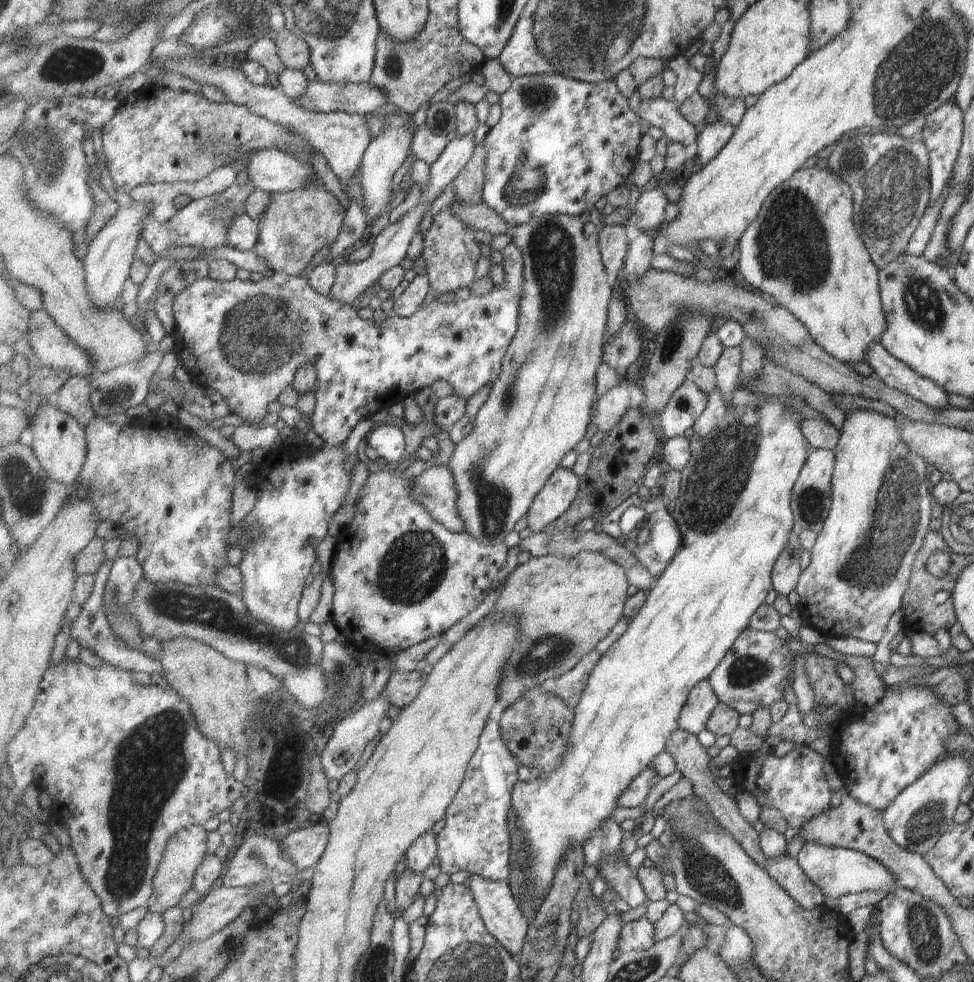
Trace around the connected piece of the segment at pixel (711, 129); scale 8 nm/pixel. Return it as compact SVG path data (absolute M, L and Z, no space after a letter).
M718 120L717 122L706 125L699 133L699 140L697 140L698 151L696 160L702 166L705 166L715 160L717 155L729 144L731 138L735 134L736 127Z

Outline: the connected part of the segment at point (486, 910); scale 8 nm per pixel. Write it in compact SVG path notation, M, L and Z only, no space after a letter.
M472 873L469 874L469 880L466 880L465 884L473 892L475 904L478 904L479 912L482 914L483 921L486 928L490 930L490 934L509 950L513 958L517 959L523 952L523 944L525 944L530 923L527 916L523 914L517 898L513 896L511 884L509 882L485 880L483 876Z

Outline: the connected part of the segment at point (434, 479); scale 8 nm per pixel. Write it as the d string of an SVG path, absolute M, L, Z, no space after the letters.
M437 465L424 471L413 480L411 496L423 504L431 516L443 522L457 533L466 533L465 522L459 518L459 490L454 474L445 465Z

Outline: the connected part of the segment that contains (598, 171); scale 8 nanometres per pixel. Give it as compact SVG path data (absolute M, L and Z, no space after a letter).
M563 74L523 76L523 78L514 79L510 88L500 96L499 104L502 111L500 121L488 131L488 135L483 141L485 148L487 148L487 162L485 162L487 170L485 170L483 201L511 226L523 226L523 224L529 224L533 220L541 220L545 216L555 216L555 214L583 216L585 212L591 212L595 204L603 196L611 194L615 188L625 184L638 164L639 146L642 140L641 134L643 134L641 124L643 121L637 112L631 110L629 100L619 91L618 85L614 81L605 80L601 84L587 83L563 76Z

